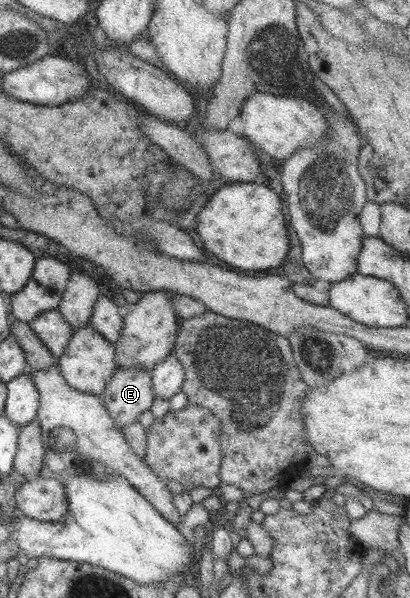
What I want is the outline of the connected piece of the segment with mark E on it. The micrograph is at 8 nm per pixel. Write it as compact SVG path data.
M142 367L120 368L114 371L111 379L107 383L106 389L102 393L104 407L114 419L114 425L124 431L126 425L138 420L144 411L152 407L154 403L154 391L152 391L152 373Z

